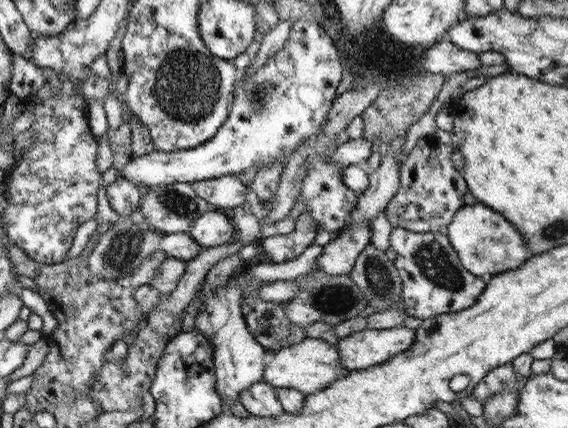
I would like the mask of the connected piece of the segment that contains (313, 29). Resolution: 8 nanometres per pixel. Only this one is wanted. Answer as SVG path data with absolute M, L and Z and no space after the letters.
M308 16L294 20L291 23L287 40L283 47L274 54L272 60L260 66L248 80L242 79L238 86L234 85L226 119L209 140L187 150L163 152L153 149L140 156L132 155L122 165L117 175L131 181L136 186L145 185L150 189L155 186L168 187L172 183L190 183L240 173L254 165L259 170L281 156L283 149L288 149L288 153L292 153L298 146L316 144L318 137L323 135L321 125L326 119L332 102L336 99L334 93L341 79L342 60L325 29Z

